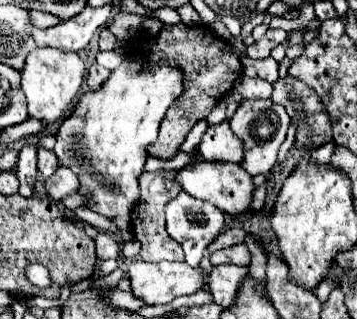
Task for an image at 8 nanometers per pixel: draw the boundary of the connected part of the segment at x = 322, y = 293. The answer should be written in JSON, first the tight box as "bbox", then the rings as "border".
{"bbox":[316,277,336,303],"border":[[[326,277],[320,285],[318,285],[318,289],[316,289],[316,297],[324,303],[326,299],[328,299],[328,295],[330,295],[330,291],[334,289],[334,283],[336,283],[336,279],[332,279],[332,277]]]}

